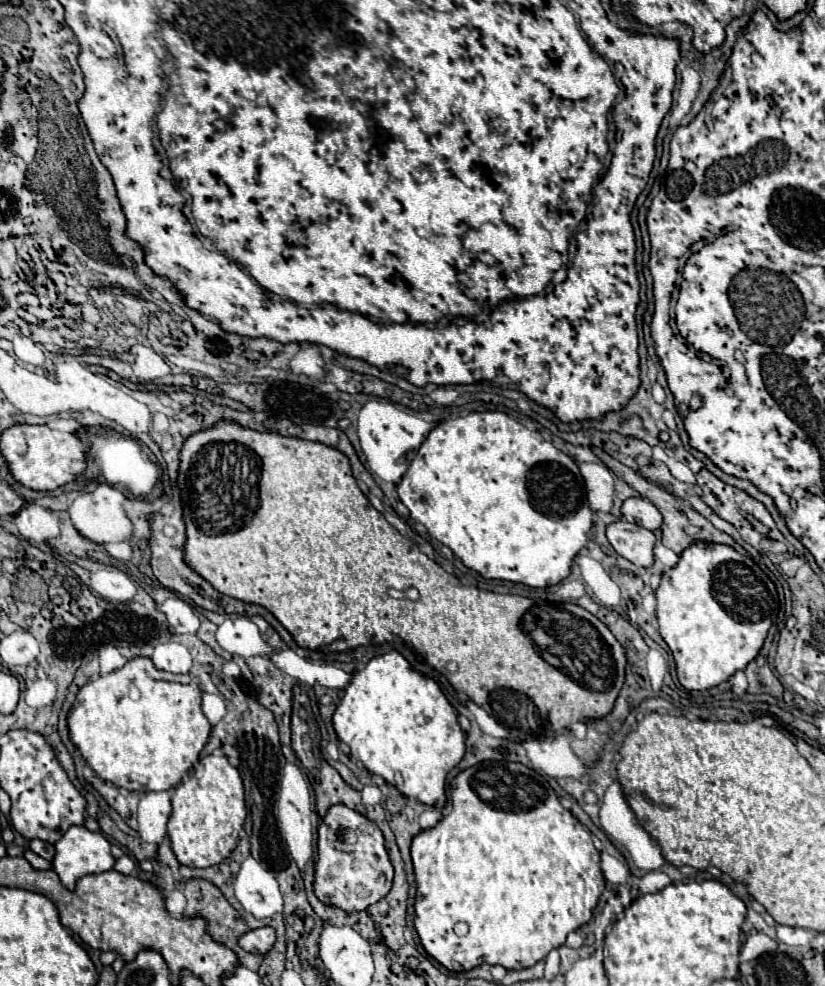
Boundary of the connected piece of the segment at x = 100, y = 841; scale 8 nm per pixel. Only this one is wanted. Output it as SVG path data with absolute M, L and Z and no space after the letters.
M72 825L62 835L62 839L56 841L54 847L56 847L56 855L52 861L52 869L58 873L62 885L66 885L66 889L74 889L76 881L84 875L110 871L116 863L116 859L110 855L110 841L100 831L88 831L84 825Z

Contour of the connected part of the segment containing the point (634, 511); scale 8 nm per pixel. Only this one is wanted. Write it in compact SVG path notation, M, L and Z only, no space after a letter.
M632 497L632 499L626 499L624 505L622 505L622 517L628 519L628 521L634 521L650 531L656 531L660 529L662 525L662 515L660 511L644 497Z

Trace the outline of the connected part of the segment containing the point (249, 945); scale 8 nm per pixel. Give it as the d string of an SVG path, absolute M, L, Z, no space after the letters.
M262 927L262 929L254 929L248 931L246 935L240 937L240 947L248 953L258 953L258 955L266 955L272 945L276 941L276 933L272 927Z

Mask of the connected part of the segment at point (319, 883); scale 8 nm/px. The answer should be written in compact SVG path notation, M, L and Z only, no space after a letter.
M332 805L318 827L318 861L314 863L314 893L316 897L332 907L338 907L346 913L358 913L366 907L378 903L392 887L392 863L384 847L382 831L376 823L368 821L364 815L348 809L346 805Z

